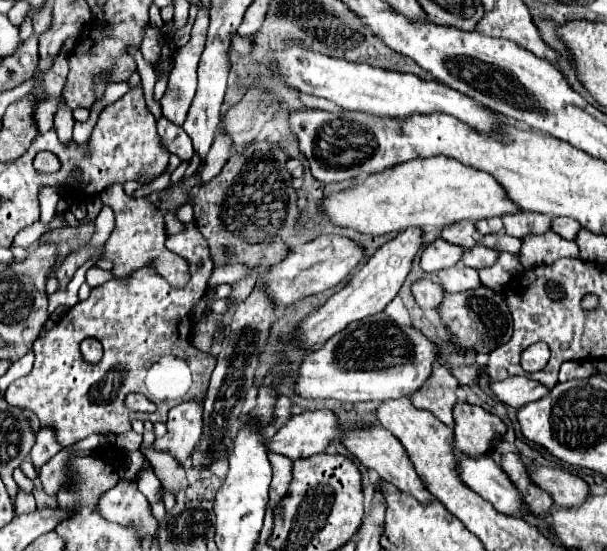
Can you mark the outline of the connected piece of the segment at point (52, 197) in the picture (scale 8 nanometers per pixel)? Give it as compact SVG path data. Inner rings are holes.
M41 187L41 193L39 193L39 199L41 199L41 221L45 225L49 225L55 217L55 211L57 211L57 201L59 201L59 187Z

